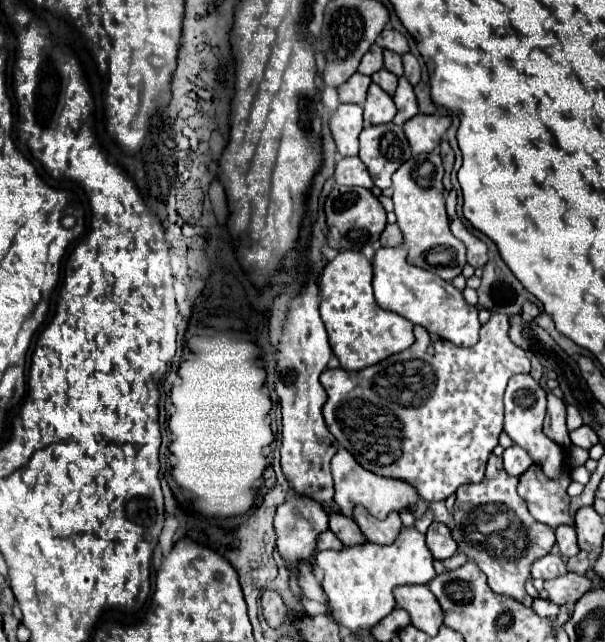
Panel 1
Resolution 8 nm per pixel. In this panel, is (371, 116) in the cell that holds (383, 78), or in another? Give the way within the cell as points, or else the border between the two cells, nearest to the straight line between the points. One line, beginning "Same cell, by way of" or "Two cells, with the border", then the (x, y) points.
Two cells, with the border (372, 83), (376, 83), (378, 86), (380, 86), (382, 90), (384, 90), (384, 92), (393, 95)

